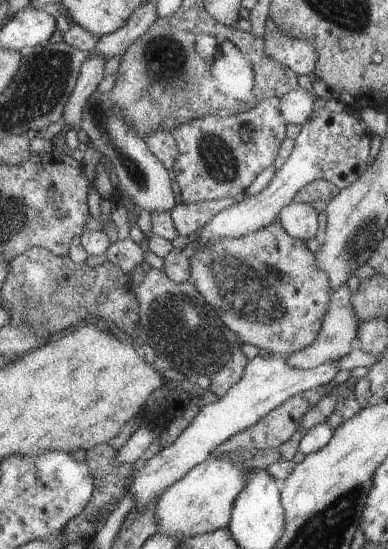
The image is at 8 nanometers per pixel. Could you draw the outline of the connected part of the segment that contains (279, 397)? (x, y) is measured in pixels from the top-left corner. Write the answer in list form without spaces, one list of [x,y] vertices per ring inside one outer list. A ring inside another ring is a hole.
[[[284,355],[255,356],[246,364],[241,380],[214,403],[203,405],[187,428],[169,446],[150,458],[130,481],[130,496],[134,500],[131,512],[153,503],[161,493],[181,480],[194,466],[209,460],[221,443],[254,425],[269,411],[281,406],[288,398],[301,395],[333,381],[339,371],[338,361],[326,362],[314,369],[289,366]]]

